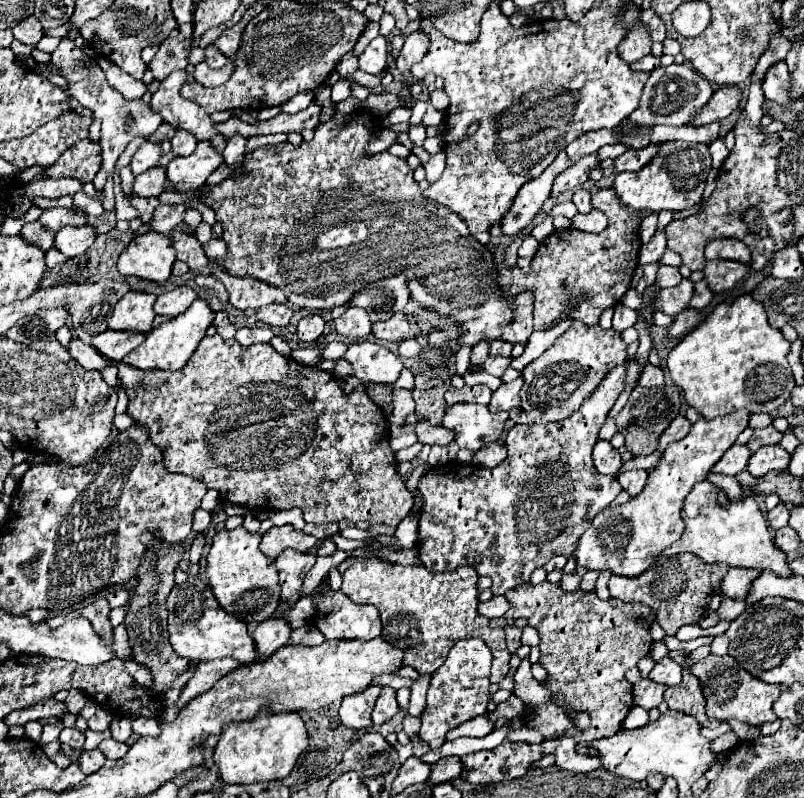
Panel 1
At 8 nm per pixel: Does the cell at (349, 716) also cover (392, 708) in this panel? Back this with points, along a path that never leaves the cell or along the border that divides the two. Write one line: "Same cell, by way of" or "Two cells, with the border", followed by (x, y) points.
Two cells, with the border (373, 723), (371, 719), (372, 712), (374, 706), (376, 705), (376, 700), (378, 699), (378, 696), (380, 696), (383, 687)

